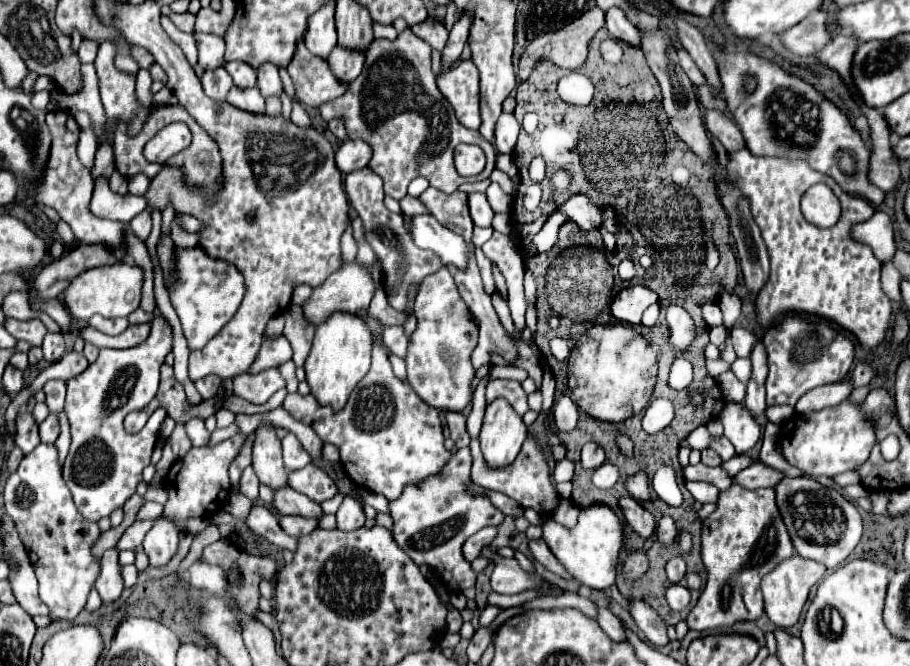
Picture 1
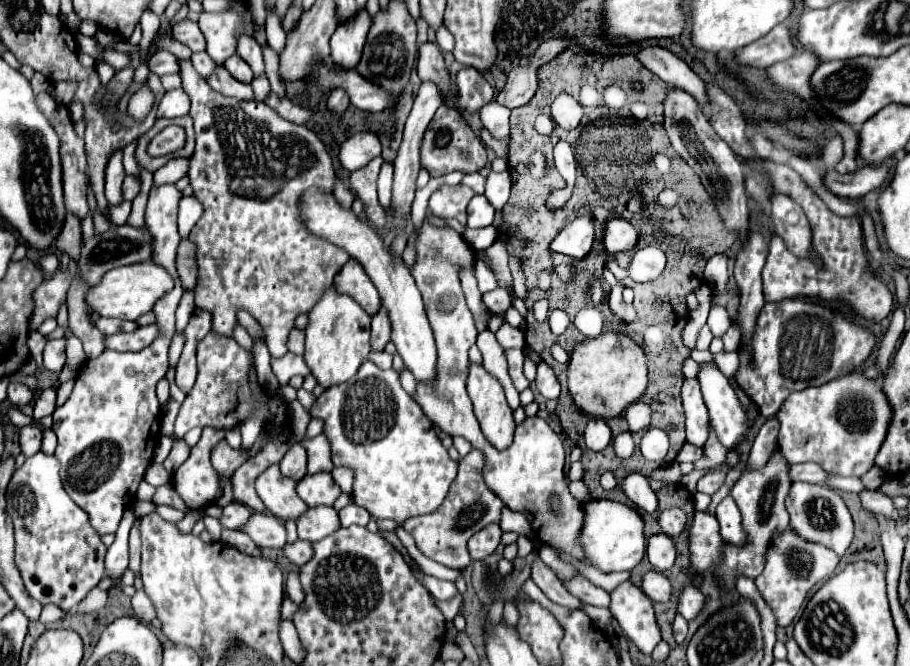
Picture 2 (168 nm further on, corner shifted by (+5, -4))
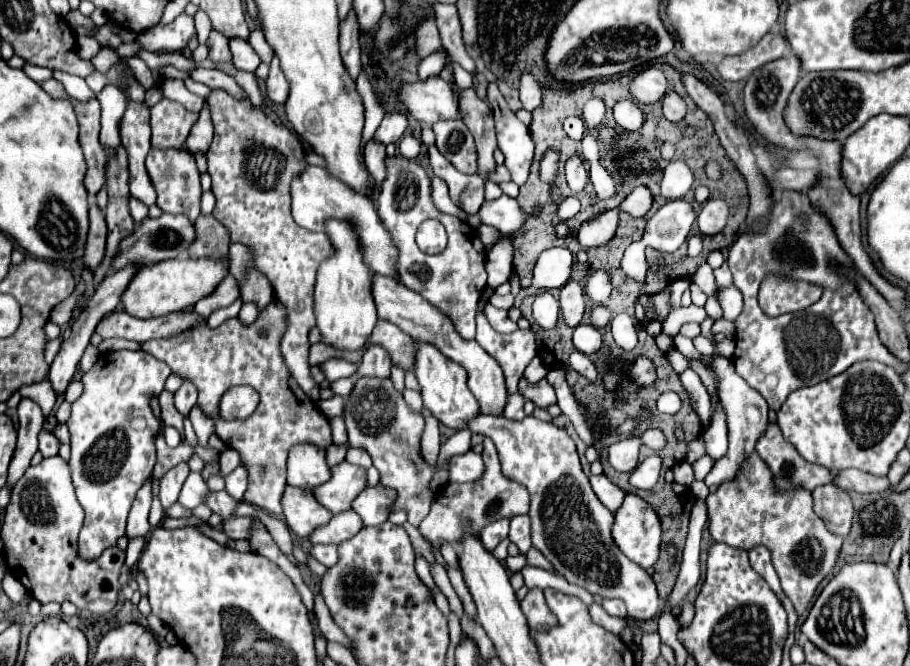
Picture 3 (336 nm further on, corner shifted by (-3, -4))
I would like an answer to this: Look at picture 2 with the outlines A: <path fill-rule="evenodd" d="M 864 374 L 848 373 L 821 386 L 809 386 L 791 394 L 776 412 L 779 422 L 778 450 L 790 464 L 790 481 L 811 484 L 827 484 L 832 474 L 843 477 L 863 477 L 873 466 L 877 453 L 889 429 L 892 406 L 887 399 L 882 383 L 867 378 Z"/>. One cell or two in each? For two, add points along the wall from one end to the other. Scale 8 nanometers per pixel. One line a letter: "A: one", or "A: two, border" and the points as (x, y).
A: two, border (790, 465), (797, 462), (815, 462), (820, 464), (830, 475)

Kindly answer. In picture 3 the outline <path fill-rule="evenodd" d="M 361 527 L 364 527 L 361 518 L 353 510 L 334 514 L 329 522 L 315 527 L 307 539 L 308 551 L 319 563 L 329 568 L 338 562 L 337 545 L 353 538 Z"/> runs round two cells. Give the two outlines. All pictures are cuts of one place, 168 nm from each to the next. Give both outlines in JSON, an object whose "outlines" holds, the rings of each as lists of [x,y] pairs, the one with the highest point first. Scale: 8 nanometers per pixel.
{"outlines":[[[[353,510],[334,514],[329,522],[315,527],[307,539],[309,546],[316,544],[336,544],[353,538],[361,527],[364,527],[361,518]]],[[[316,544],[309,546],[311,556],[319,563],[329,568],[338,562],[338,550],[336,544]]]]}

